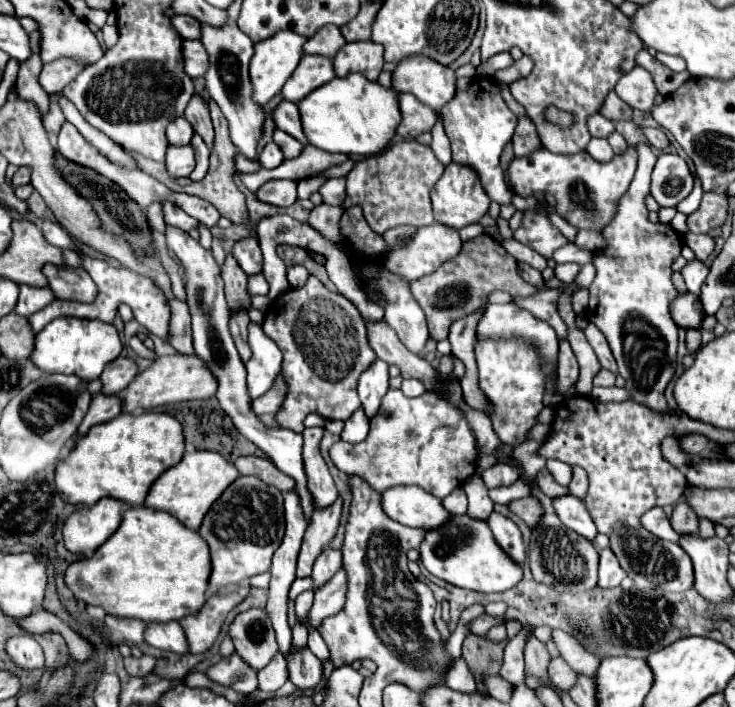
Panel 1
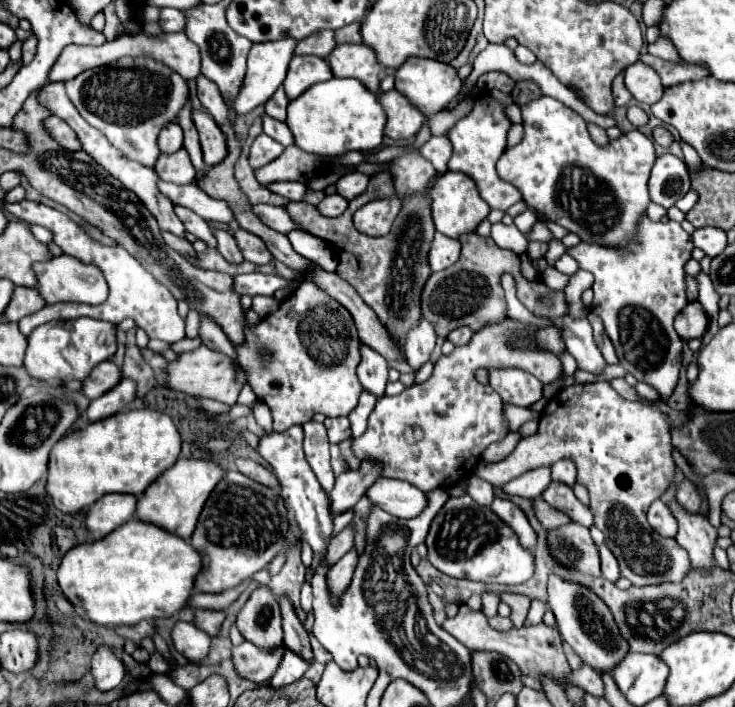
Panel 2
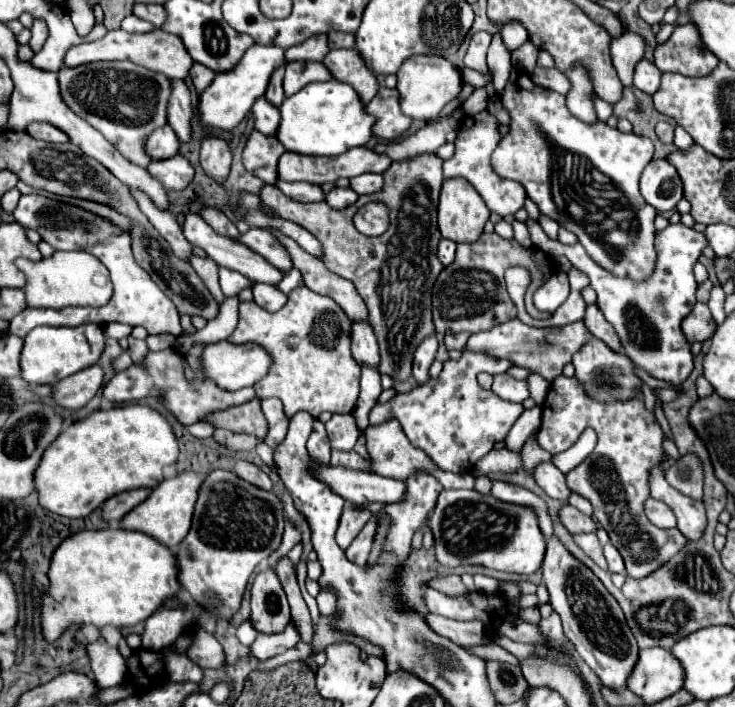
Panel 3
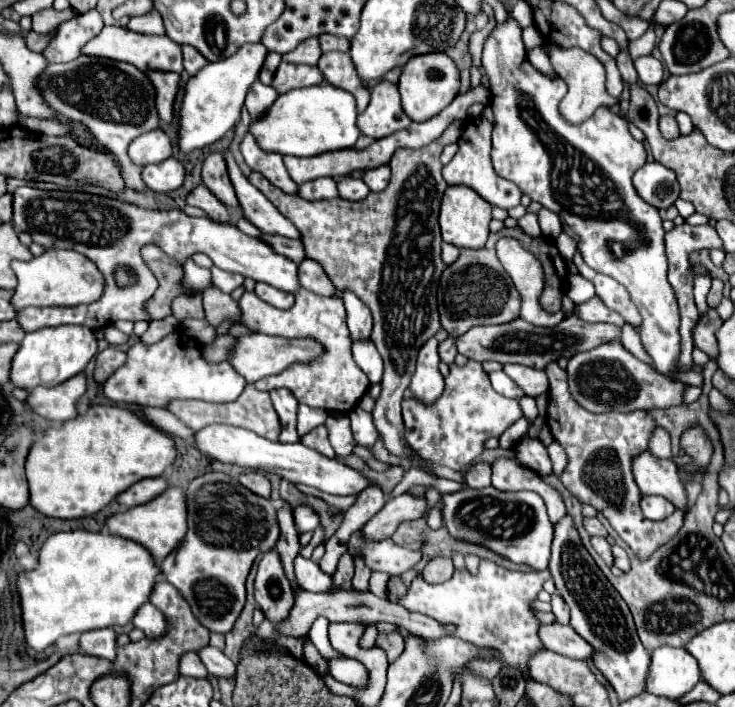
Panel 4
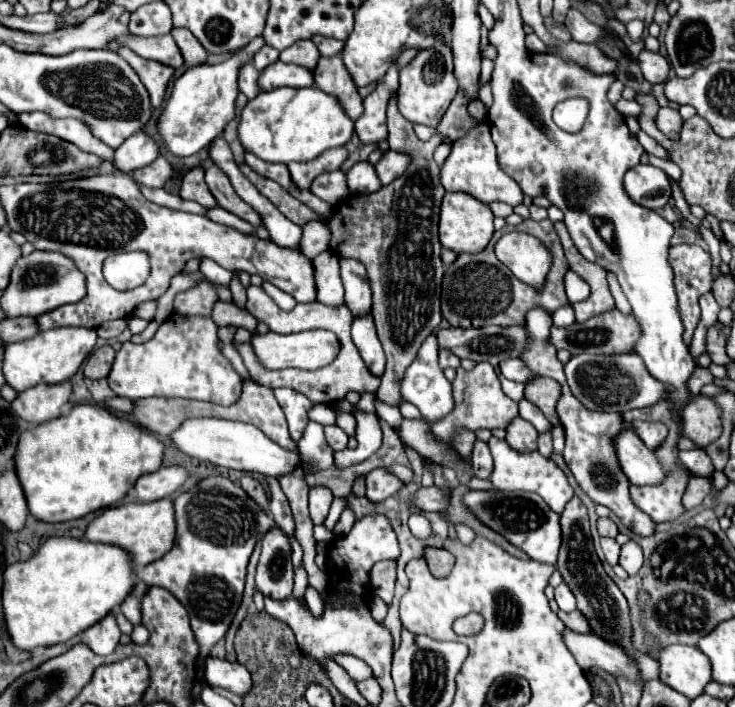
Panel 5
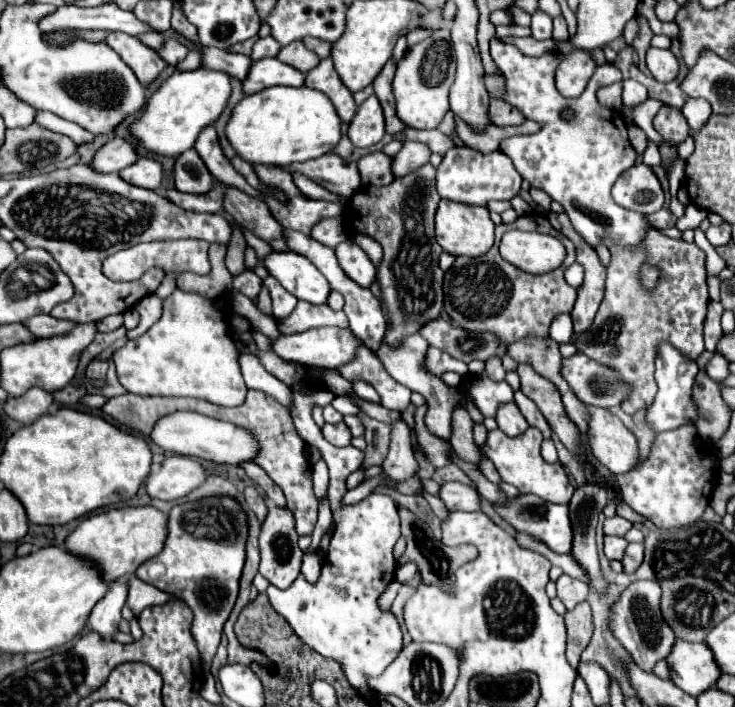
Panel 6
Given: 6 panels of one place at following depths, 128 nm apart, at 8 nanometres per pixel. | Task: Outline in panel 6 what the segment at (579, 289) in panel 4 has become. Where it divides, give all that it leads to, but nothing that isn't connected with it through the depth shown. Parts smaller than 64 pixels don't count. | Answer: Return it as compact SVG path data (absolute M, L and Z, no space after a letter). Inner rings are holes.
M574 262L574 264L566 270L566 282L568 282L570 286L578 288L578 286L582 284L582 280L584 280L584 268L582 268L578 262Z

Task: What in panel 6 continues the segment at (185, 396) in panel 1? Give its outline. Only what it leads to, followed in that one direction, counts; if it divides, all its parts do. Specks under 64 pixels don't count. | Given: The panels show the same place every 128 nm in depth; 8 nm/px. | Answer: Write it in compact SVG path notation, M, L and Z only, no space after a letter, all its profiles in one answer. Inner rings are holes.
M312 328L312 330L300 332L300 334L280 336L278 340L272 342L272 346L274 346L274 352L282 360L292 360L292 362L308 364L308 366L338 368L338 366L352 362L356 358L356 350L364 344L358 336L354 336L354 332L350 328Z

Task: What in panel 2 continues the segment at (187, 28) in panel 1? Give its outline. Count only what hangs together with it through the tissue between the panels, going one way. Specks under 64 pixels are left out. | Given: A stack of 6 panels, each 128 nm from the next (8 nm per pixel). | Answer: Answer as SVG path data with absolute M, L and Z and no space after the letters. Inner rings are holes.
M160 8L160 20L158 20L162 32L182 32L184 28L184 16L180 10L174 8Z

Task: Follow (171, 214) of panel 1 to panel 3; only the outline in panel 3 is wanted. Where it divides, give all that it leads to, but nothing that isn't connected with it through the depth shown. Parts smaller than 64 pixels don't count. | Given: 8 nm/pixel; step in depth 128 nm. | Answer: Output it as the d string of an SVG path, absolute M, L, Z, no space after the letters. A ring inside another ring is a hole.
M188 212L186 218L184 218L184 224L182 224L182 234L186 236L186 240L192 244L192 246L198 246L202 248L208 258L212 258L218 266L224 266L228 270L236 270L240 274L244 274L246 278L250 278L252 282L264 282L264 284L278 284L282 278L284 278L284 272L280 272L276 266L272 266L268 260L264 260L260 254L252 252L246 244L242 244L240 240L230 240L226 236L220 236L212 230L212 226L208 226L204 222L204 218L200 214L194 214L194 212Z

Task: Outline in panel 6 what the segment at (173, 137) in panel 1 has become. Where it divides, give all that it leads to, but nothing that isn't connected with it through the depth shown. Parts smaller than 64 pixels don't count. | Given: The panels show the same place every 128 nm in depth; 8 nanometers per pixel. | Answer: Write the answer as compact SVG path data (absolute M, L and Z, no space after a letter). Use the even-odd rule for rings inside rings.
M110 138L92 158L90 168L96 172L118 172L128 164L136 162L134 146L122 138Z

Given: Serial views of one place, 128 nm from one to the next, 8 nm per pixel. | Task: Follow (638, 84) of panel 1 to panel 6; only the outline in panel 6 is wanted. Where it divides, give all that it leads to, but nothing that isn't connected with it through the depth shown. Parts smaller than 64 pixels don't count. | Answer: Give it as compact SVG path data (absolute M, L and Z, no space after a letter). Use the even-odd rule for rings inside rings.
M650 48L646 54L646 64L652 76L658 82L672 82L678 76L680 62L670 50L660 50L660 48Z

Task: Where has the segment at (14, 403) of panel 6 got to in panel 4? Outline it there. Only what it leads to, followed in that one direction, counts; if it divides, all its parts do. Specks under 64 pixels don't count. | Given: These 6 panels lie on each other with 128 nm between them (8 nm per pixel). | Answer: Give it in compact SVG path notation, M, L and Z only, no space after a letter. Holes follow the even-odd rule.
M78 374L64 384L46 388L46 386L36 386L28 398L26 404L32 406L32 410L46 418L46 420L58 420L66 422L76 416L76 402L86 390L86 378L84 374Z

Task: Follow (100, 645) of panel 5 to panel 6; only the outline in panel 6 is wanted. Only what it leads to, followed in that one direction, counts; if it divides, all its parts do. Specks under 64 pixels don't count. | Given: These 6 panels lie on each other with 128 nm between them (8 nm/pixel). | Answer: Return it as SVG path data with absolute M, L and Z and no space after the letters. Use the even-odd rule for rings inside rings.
M116 580L108 584L106 596L94 606L88 618L88 626L92 626L92 630L96 630L104 640L110 640L110 636L118 630L118 622L122 618L120 612L126 604L126 598L128 598L128 584Z

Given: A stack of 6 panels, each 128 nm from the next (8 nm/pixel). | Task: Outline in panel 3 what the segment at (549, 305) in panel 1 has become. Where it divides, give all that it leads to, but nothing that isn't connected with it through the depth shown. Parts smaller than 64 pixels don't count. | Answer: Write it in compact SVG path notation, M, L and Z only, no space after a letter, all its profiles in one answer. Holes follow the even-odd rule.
M592 338L576 356L572 358L572 364L576 368L576 380L588 394L588 398L602 402L602 404L616 404L616 402L628 402L638 396L642 388L642 380L636 374L636 364L626 356L618 354L612 348L608 348L602 340Z

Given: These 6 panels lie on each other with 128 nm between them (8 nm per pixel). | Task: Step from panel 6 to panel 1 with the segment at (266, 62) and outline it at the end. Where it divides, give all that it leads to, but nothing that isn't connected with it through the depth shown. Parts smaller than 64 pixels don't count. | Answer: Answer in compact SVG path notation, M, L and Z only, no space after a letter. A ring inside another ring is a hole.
M302 56L296 72L282 88L282 96L290 102L300 102L306 94L334 78L332 60L326 56Z

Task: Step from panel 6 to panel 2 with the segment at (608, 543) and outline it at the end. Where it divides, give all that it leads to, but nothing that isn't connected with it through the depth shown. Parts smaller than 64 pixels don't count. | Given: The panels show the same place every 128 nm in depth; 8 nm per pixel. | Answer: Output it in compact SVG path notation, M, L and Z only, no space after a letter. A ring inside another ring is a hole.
M566 524L564 528L548 532L548 544L552 554L568 566L580 572L600 576L600 556L598 548L590 538L588 528L580 524Z

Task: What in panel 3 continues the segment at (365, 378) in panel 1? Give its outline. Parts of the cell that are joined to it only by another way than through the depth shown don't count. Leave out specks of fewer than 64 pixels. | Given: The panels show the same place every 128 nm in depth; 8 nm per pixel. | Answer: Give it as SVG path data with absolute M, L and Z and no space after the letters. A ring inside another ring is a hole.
M354 320L352 322L352 356L358 364L372 364L378 366L380 354L378 354L378 344L376 336L372 332L372 326L364 320Z

